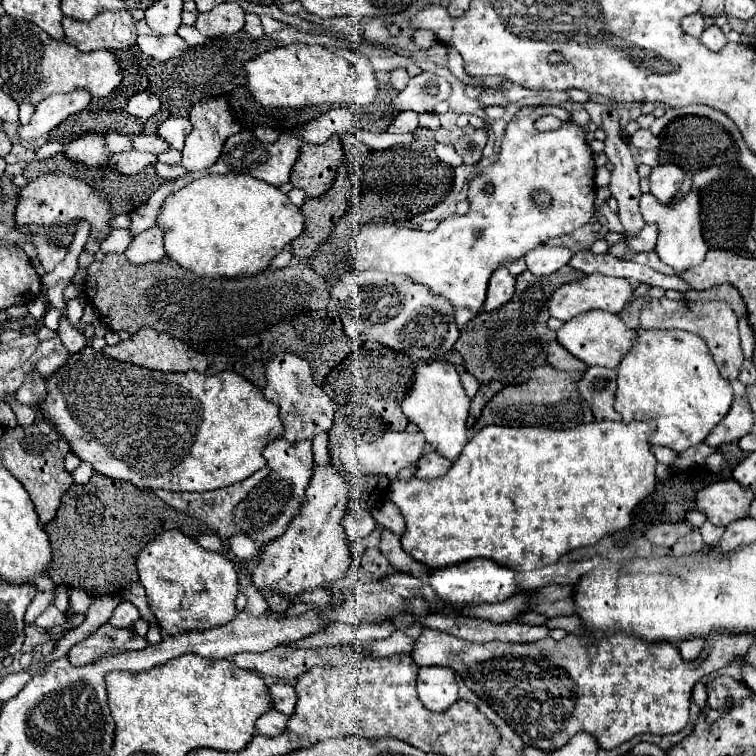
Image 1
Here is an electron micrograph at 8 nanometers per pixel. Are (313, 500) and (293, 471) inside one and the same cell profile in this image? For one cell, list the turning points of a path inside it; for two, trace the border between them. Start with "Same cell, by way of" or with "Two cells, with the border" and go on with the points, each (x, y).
Two cells, with the border (262, 547), (265, 547), (272, 539), (276, 539), (276, 537), (284, 534), (292, 519), (298, 515), (306, 489), (313, 475), (313, 464), (315, 462)

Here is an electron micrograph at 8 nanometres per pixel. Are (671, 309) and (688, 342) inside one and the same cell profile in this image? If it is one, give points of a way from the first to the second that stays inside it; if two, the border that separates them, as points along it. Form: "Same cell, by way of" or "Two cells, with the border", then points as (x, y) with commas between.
Two cells, with the border (639, 329), (652, 331), (681, 329), (696, 333), (706, 342), (720, 375), (731, 381)

